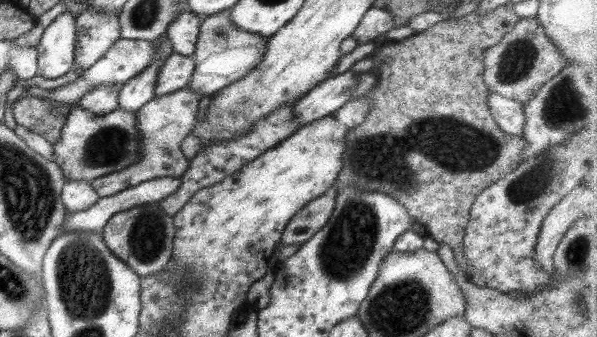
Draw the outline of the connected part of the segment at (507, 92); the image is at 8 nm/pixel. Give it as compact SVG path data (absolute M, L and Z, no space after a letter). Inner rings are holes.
M528 17L518 18L516 24L495 45L485 50L482 64L482 81L490 93L524 105L542 84L556 76L568 62L546 36L540 21L536 17Z

